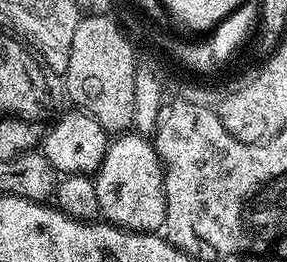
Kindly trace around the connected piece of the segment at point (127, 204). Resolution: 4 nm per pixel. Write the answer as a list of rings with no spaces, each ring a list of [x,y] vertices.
[[[127,131],[115,136],[106,146],[106,154],[94,177],[98,212],[107,222],[120,229],[131,231],[158,231],[166,224],[166,187],[163,181],[162,161],[159,160],[153,144],[137,131]]]

